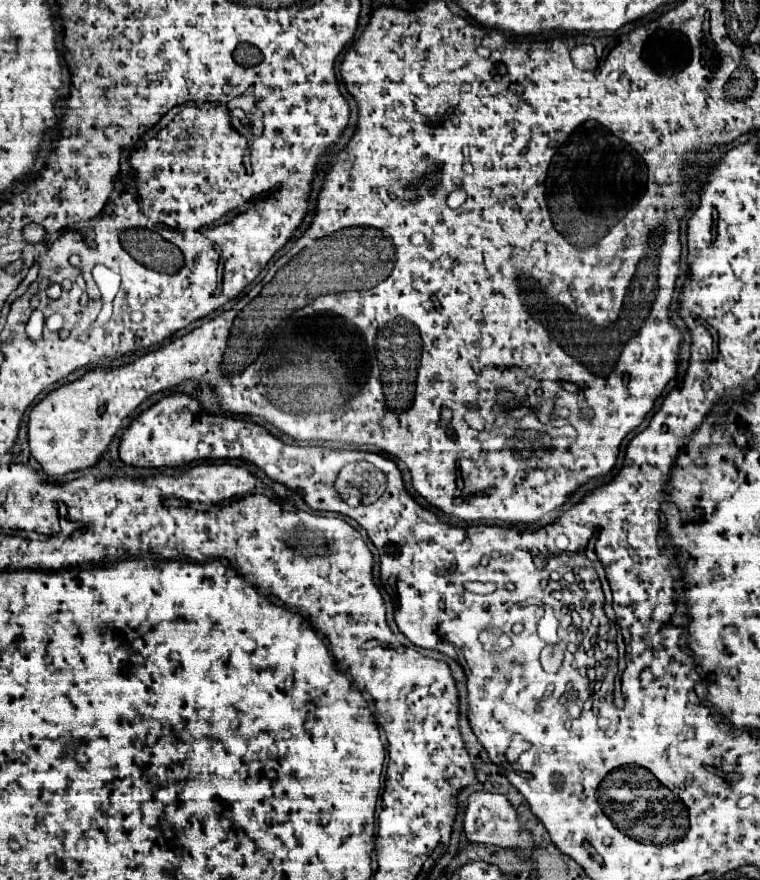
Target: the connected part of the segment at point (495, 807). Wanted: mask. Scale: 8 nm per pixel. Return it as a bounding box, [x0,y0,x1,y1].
[463,791,533,855]

